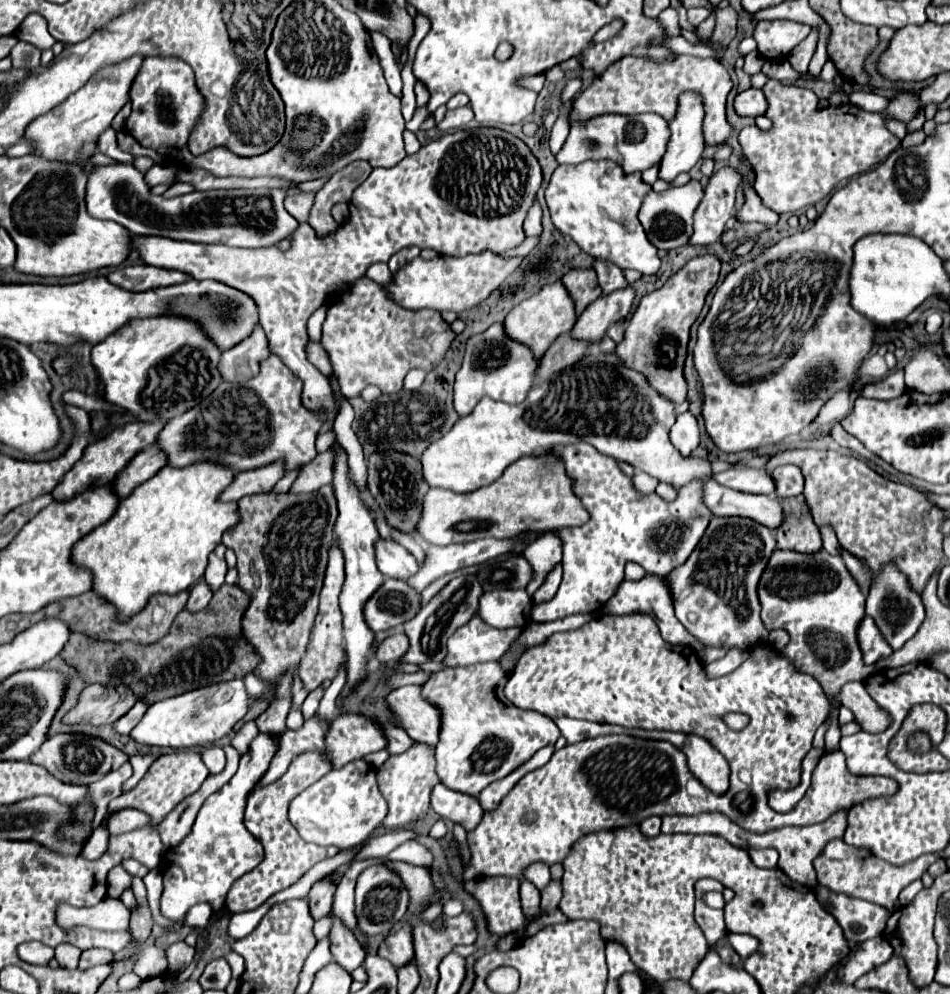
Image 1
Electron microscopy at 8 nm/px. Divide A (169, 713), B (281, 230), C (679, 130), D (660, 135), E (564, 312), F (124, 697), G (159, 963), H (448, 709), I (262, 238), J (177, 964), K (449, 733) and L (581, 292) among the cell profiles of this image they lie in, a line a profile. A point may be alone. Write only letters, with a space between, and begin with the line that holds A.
A
B I
C
D
E
F
G
H K
J
L

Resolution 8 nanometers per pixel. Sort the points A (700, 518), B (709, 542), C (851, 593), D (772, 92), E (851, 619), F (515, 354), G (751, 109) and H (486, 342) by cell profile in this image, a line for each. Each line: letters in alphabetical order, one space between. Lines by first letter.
A
B
C E
D
F H
G

